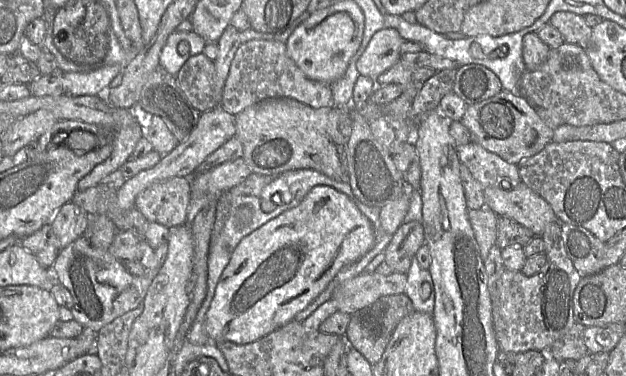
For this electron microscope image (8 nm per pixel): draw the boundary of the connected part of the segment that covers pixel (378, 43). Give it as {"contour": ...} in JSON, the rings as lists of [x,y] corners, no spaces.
{"contour":[[[393,28],[378,30],[356,63],[358,74],[377,80],[379,75],[400,60],[402,41],[403,38]]]}

